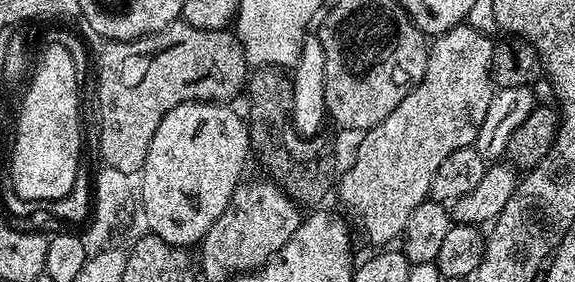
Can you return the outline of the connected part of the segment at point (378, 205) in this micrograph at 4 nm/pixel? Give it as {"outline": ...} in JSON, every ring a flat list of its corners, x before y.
{"outline":[[467,22,452,28,449,32,444,32,441,36,435,37,430,44,428,65,426,66,426,74,422,74,422,82,418,82,418,86,414,86,412,92,406,94,406,98,402,98,402,102,398,102,394,114,390,114,390,118,386,118,380,123,379,128,369,128,367,132,363,133,361,140,364,141,356,148,356,161,353,162,352,168,345,170,344,177,341,180,339,177,338,192,340,188,340,204,344,207,342,209,343,215,351,221,357,233,360,231,370,243,376,244,372,246,391,245,388,243,394,238,396,240,401,235,401,232,404,231,404,227,410,219,410,214,413,214,414,210,417,210,421,203,429,199,430,182,434,182,434,173,438,170,438,166,442,166,442,162,446,162,446,158,450,158,450,154,454,154,454,150,462,150,475,145,478,138,478,130,482,130,482,121,485,120,486,110,490,110,490,102,492,101,494,91,492,59,495,53,496,44,493,37,472,28]]}

